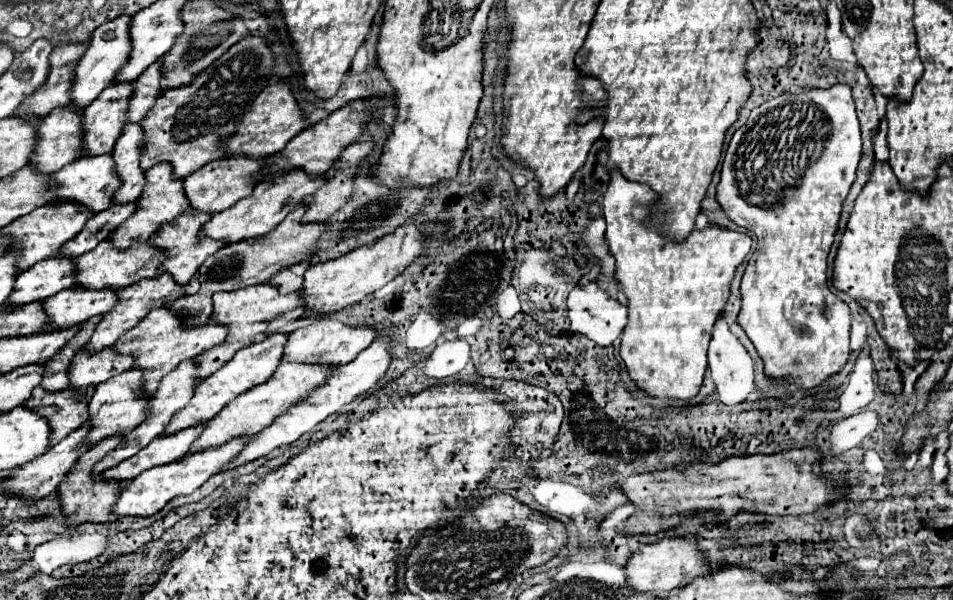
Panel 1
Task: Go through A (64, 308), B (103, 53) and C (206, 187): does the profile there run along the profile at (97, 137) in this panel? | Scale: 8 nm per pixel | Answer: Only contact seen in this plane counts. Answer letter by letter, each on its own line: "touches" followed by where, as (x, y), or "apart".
A: apart
B: touches (97, 96)
C: apart

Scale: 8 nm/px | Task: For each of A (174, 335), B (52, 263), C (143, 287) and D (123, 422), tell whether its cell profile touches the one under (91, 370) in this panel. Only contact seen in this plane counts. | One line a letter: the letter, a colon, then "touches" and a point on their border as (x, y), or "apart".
A: touches (124, 355)
B: apart
C: touches (95, 352)
D: touches (112, 376)

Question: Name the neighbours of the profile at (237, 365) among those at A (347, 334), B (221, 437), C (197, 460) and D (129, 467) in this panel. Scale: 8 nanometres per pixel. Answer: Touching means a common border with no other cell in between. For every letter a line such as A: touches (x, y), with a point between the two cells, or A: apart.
A: touches (283, 348)
B: touches (243, 392)
C: apart
D: touches (184, 429)

